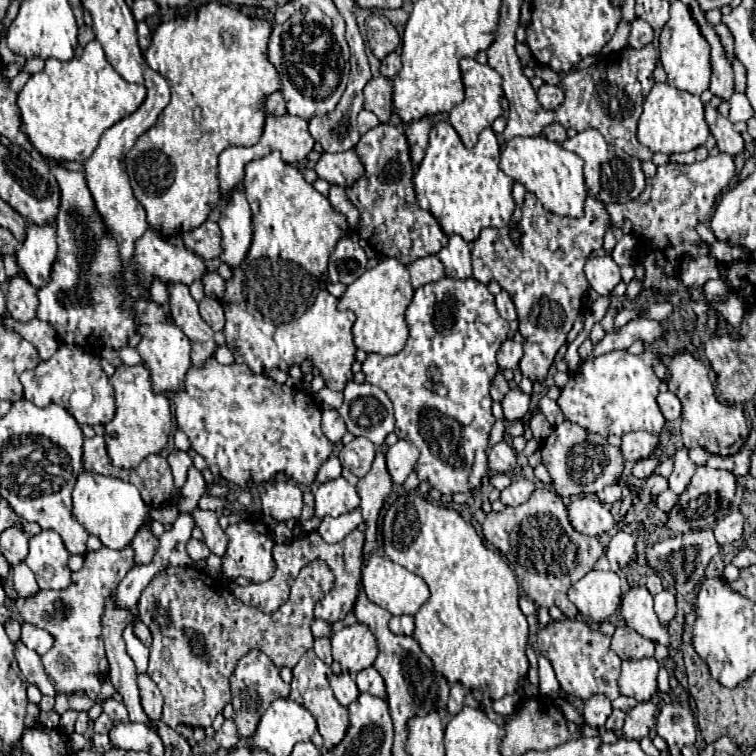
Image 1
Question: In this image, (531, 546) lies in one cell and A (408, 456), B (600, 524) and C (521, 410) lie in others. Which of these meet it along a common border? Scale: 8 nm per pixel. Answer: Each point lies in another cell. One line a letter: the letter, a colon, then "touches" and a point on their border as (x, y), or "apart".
A: apart
B: touches (573, 526)
C: apart

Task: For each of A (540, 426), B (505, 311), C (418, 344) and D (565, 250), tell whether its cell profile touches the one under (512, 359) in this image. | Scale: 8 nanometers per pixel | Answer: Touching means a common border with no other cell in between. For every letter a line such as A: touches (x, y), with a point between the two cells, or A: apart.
A: apart
B: apart
C: touches (496, 353)
D: touches (522, 355)

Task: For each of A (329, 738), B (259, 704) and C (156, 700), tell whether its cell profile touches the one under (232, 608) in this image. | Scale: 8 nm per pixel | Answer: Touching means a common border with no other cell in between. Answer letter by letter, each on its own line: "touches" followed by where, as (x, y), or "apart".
A: touches (300, 657)
B: touches (240, 659)
C: touches (160, 694)

